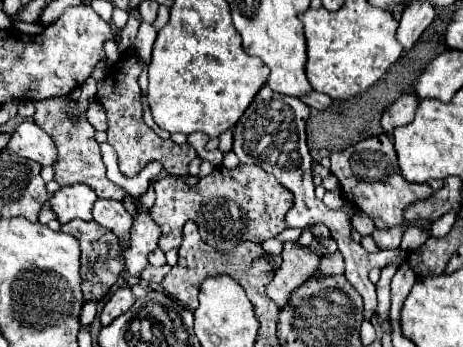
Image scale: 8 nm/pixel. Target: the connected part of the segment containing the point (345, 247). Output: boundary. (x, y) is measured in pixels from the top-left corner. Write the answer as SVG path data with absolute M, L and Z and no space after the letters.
M262 87L254 101L248 105L246 113L238 119L234 125L234 143L232 151L238 155L240 163L244 165L258 165L260 169L268 171L274 175L286 189L294 193L294 207L286 215L288 227L308 227L308 225L326 225L330 229L330 235L338 243L338 249L346 261L346 271L344 277L352 283L352 287L362 295L364 299L364 319L370 319L376 311L376 289L374 283L368 279L368 271L374 267L386 267L388 263L404 263L406 261L406 251L402 249L390 249L382 251L382 257L370 255L366 249L362 249L361 244L357 244L351 236L352 215L354 207L352 205L342 205L340 209L332 211L328 209L316 195L312 187L312 157L306 147L306 119L308 119L310 107L306 107L300 99L288 97L288 95L278 95L270 87Z

